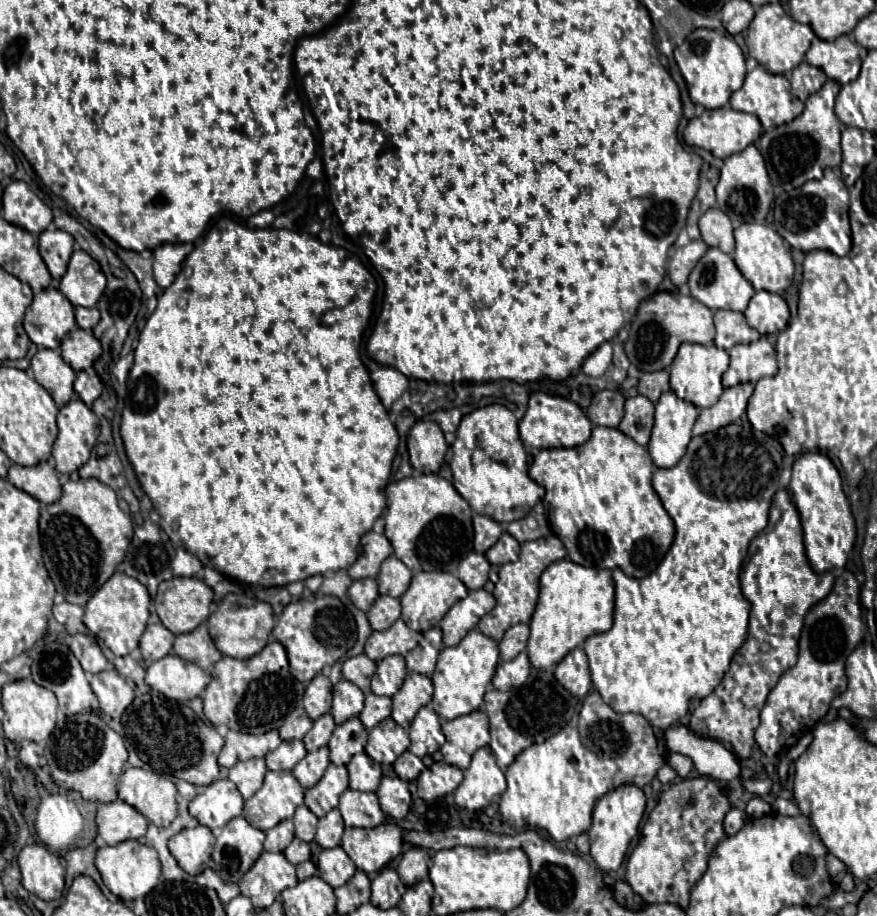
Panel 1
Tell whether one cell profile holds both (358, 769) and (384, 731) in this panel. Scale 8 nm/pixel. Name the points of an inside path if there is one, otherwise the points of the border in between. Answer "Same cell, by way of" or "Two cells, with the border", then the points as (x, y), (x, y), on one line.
Two cells, with the border (364, 751), (373, 760), (375, 760), (375, 762), (378, 762), (380, 765), (384, 767)

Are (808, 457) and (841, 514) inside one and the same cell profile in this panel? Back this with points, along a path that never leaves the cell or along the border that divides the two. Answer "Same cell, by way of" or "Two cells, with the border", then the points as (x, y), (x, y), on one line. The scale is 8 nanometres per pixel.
Same cell, by way of (830, 505)

